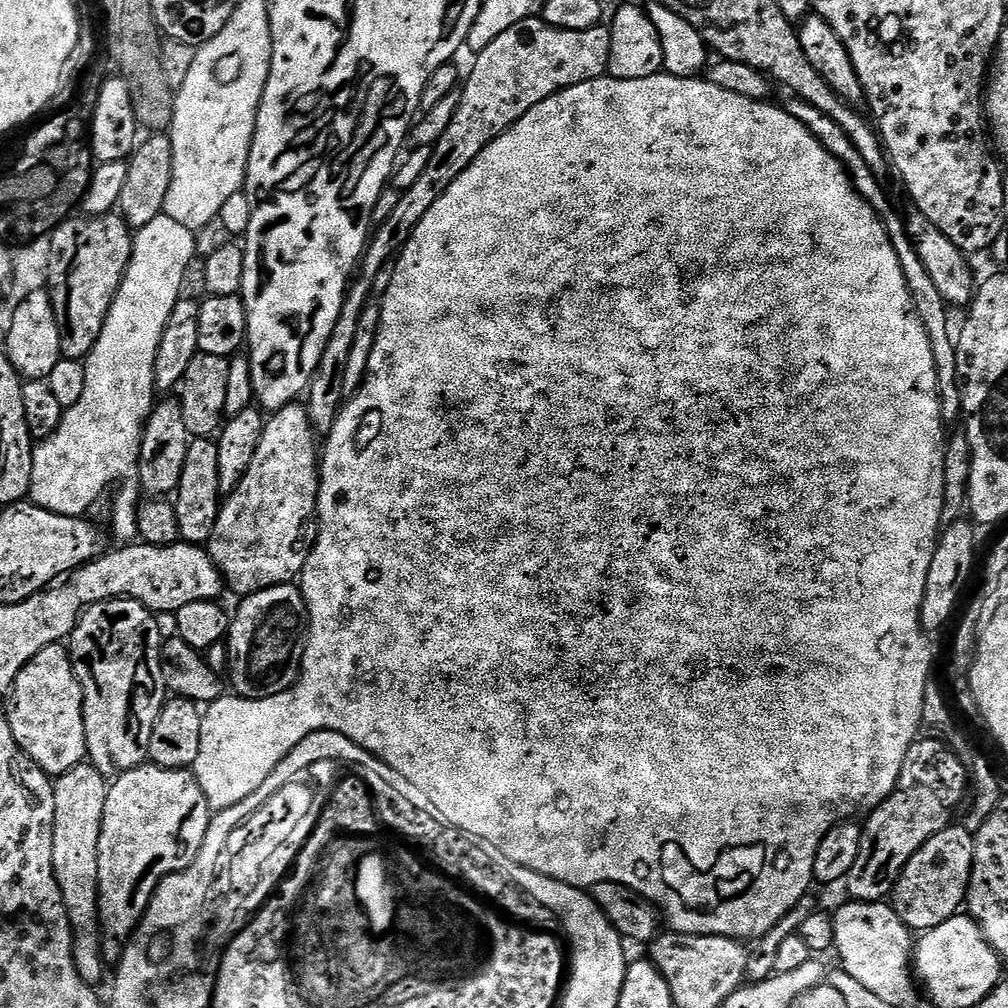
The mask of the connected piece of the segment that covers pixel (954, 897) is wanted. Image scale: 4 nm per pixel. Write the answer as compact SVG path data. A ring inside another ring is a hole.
M949 826L934 834L908 859L908 865L900 872L896 886L892 889L890 903L909 930L927 930L946 922L961 911L968 895L968 885L972 883L972 863L974 862L974 836L964 828Z

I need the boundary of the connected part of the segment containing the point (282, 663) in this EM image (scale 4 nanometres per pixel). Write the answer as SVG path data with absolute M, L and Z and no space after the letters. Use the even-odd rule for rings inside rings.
M290 583L253 592L241 600L244 601L231 617L226 637L228 660L232 663L231 687L233 684L235 695L243 696L245 700L261 700L282 694L286 689L295 687L304 666L304 648L308 644L308 607L304 596L295 583Z

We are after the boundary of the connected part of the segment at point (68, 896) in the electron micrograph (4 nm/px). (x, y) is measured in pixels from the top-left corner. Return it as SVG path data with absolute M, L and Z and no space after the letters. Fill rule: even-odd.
M85 762L55 777L54 842L52 857L56 881L72 923L72 957L80 977L87 984L100 986L106 963L101 955L102 927L99 914L98 846L106 810L109 781L99 770Z

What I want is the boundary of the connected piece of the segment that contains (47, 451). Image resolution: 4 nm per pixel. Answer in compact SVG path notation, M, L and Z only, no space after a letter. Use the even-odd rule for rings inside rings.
M161 214L154 222L146 222L135 233L132 241L132 260L124 271L118 294L108 311L102 334L94 350L83 361L86 374L86 390L74 406L70 406L61 418L61 424L52 436L41 439L32 454L31 503L63 516L84 516L87 508L117 482L131 477L140 462L140 443L144 426L154 407L152 394L157 391L155 364L159 344L163 340L168 320L182 299L184 275L196 256L196 236L193 229L182 226L174 218Z

